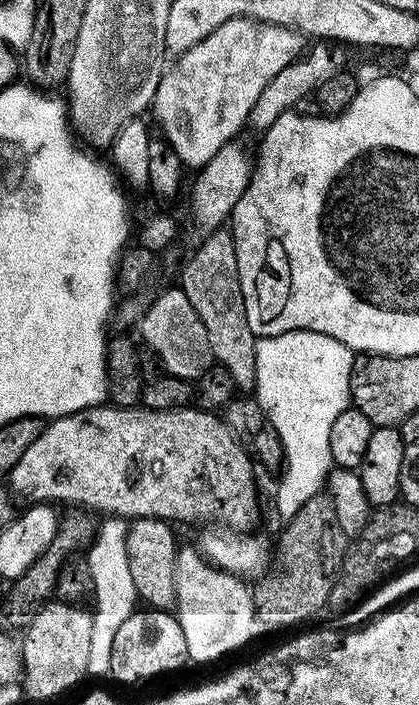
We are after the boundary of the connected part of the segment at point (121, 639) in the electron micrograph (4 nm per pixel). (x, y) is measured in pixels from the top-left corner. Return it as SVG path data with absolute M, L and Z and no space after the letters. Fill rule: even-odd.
M138 608L118 626L111 643L109 675L122 684L136 684L148 678L180 669L189 663L186 634L175 613L156 608Z

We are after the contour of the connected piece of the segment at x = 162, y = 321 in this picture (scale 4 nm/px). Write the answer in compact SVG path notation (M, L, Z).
M179 286L168 288L148 308L144 317L141 315L140 332L152 352L164 363L163 371L169 376L186 378L195 382L213 363L212 351L206 338L206 326L202 326L202 318L194 314L194 306L190 306L190 298Z

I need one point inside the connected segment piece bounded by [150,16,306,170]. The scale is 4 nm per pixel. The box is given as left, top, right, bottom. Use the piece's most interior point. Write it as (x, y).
(203, 101)

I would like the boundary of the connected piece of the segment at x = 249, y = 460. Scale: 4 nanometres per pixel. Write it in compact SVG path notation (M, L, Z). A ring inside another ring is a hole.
M97 406L94 408L83 408L80 412L75 412L69 416L55 417L45 427L44 432L34 443L18 458L18 462L8 473L7 483L12 483L11 491L17 497L28 500L24 502L55 502L57 505L75 506L80 510L91 510L96 514L103 514L108 518L139 518L142 516L155 516L157 520L200 520L203 516L209 516L212 522L219 522L229 529L247 533L256 524L256 519L260 516L260 504L256 501L256 480L252 477L252 464L254 460L246 451L243 444L227 424L215 411L205 410L199 406L189 406L187 408L171 408L170 410L154 410L137 406L134 408L117 408L115 406Z

